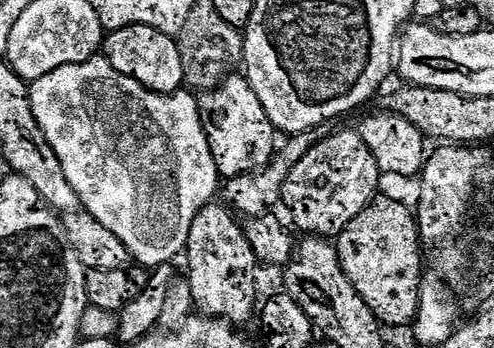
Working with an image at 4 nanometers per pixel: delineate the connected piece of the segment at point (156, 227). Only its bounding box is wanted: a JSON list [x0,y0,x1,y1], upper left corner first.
[29,56,220,268]

